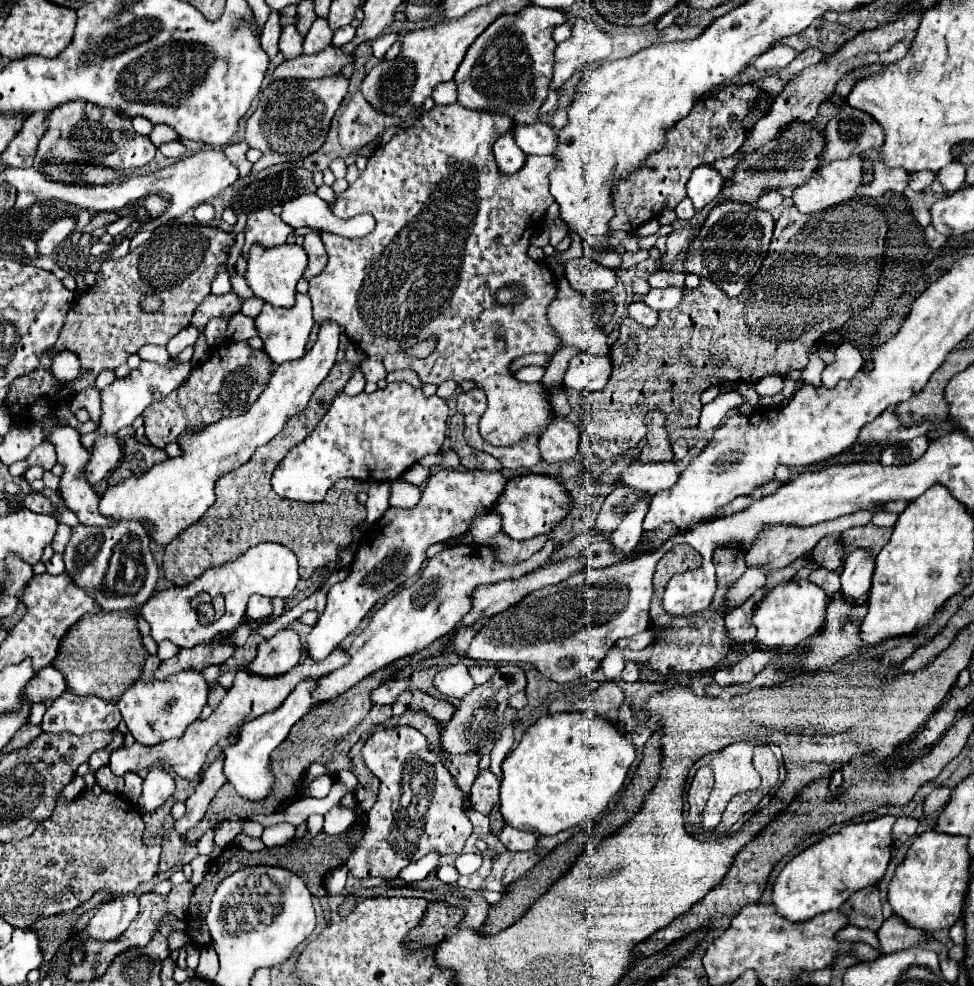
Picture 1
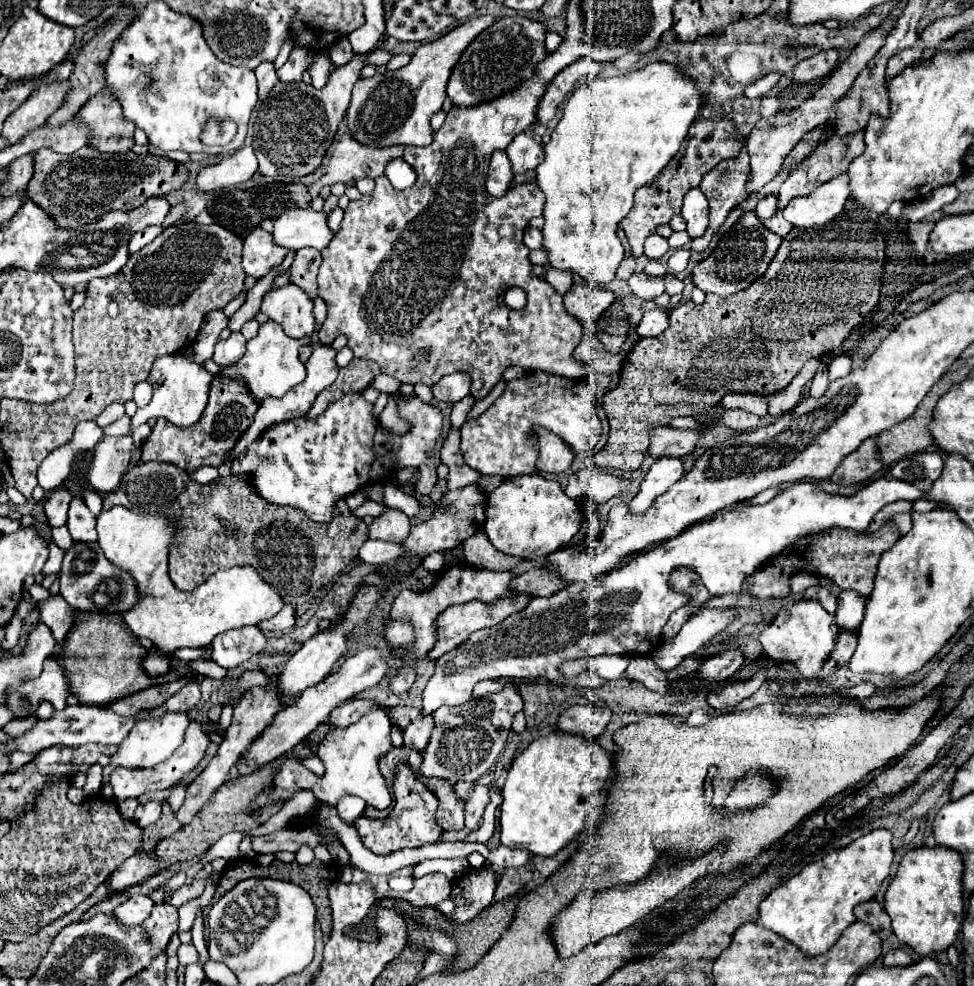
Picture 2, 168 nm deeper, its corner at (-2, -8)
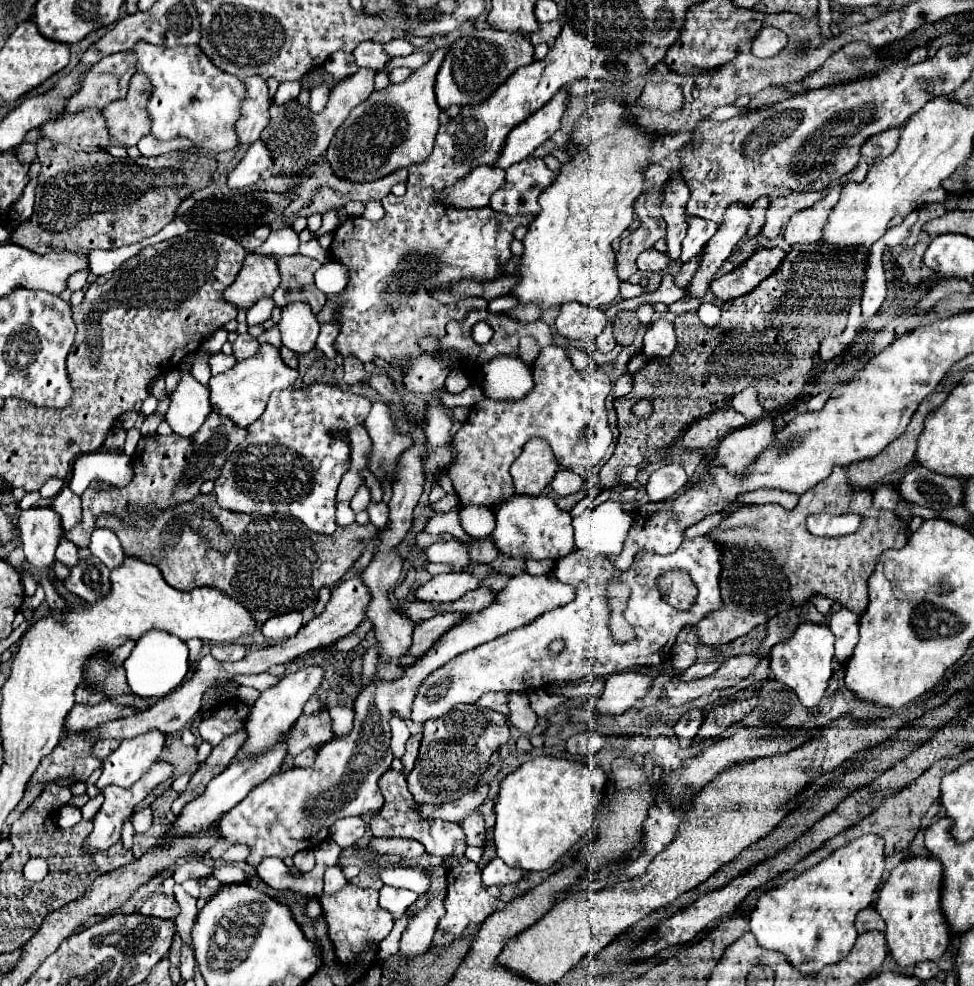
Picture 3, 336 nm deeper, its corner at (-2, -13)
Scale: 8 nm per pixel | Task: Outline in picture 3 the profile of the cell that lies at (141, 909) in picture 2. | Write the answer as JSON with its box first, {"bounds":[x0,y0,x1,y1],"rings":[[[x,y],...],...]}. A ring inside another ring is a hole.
{"bounds":[137,895,179,919],"rings":[[[153,895],[141,905],[141,911],[137,913],[161,917],[161,919],[175,919],[179,913],[179,905],[171,895]]]}

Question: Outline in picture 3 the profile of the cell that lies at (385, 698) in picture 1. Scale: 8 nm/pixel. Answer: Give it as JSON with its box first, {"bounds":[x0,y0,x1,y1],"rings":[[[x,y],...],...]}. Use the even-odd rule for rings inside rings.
{"bounds":[289,709,333,755],"rings":[[[321,709],[311,715],[301,715],[293,727],[291,739],[289,739],[289,753],[299,755],[307,747],[319,747],[321,743],[327,743],[333,739],[333,727],[331,727],[331,715],[329,709]]]}

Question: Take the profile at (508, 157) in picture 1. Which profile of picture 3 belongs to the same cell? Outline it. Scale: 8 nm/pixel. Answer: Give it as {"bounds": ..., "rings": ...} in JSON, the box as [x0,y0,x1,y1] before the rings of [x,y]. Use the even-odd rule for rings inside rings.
{"bounds":[437,165,505,209],"rings":[[[483,165],[473,169],[465,179],[455,183],[451,189],[445,189],[437,199],[445,205],[455,205],[463,209],[487,207],[491,195],[505,185],[505,169],[493,165]]]}

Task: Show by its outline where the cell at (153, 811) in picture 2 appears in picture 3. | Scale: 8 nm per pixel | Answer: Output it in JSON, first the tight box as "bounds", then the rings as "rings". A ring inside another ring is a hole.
{"bounds":[133,809,153,833],"rings":[[[141,809],[133,813],[133,825],[135,825],[135,833],[145,833],[151,825],[153,825],[153,813],[151,809]]]}

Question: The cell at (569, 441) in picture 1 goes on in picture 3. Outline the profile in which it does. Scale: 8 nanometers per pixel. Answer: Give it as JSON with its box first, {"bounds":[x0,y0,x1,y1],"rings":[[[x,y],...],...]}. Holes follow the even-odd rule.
{"bounds":[511,437,559,495],"rings":[[[533,437],[523,445],[521,455],[511,465],[511,475],[515,481],[515,493],[541,495],[543,489],[553,481],[559,471],[559,463],[549,443]]]}

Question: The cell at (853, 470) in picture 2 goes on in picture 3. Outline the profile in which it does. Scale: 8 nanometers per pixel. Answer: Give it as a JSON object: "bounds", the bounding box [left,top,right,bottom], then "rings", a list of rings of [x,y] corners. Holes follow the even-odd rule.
{"bounds":[697,467,907,645],"rings":[[[835,467],[833,473],[819,481],[815,487],[805,491],[801,495],[801,501],[795,509],[787,511],[781,505],[749,505],[739,507],[733,511],[713,533],[719,537],[719,541],[725,545],[723,553],[723,579],[721,579],[721,593],[725,607],[709,613],[699,621],[697,631],[701,637],[701,643],[705,645],[727,645],[735,641],[737,637],[749,633],[755,625],[767,623],[777,613],[789,609],[791,605],[805,603],[813,593],[821,593],[833,601],[839,601],[843,607],[851,609],[855,615],[861,615],[867,609],[867,579],[875,569],[875,561],[881,551],[885,549],[901,549],[907,543],[907,531],[905,525],[897,519],[895,513],[883,515],[881,511],[875,511],[871,505],[871,491],[861,489],[849,483],[847,479],[847,467]],[[811,513],[863,513],[867,519],[881,517],[877,523],[863,523],[863,527],[850,537],[815,537],[805,529],[805,519]]]}

